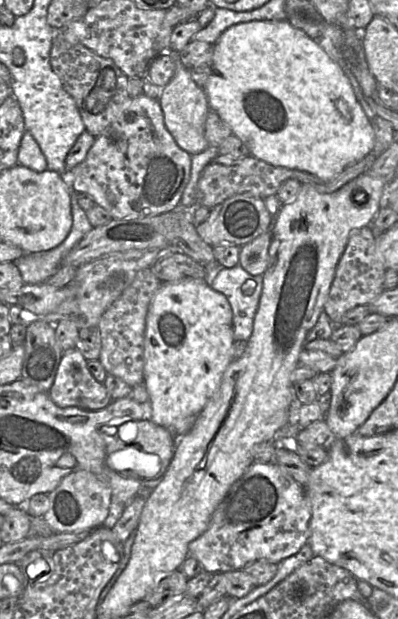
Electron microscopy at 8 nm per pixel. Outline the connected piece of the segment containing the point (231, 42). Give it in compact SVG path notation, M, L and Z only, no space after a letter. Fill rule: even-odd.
M254 20L232 25L225 30L214 44L212 72L205 84L205 93L210 109L214 110L229 126L232 134L247 146L250 155L275 167L308 172L322 181L330 181L346 167L372 153L375 143L374 130L355 96L350 80L316 40L309 37L303 30L293 27L287 20Z

